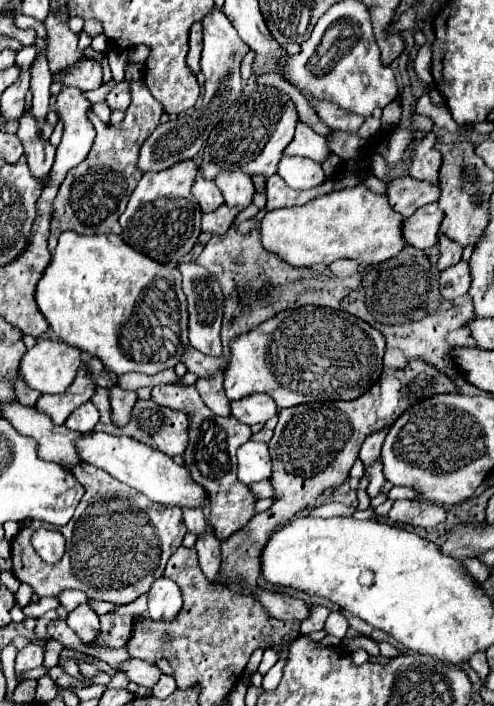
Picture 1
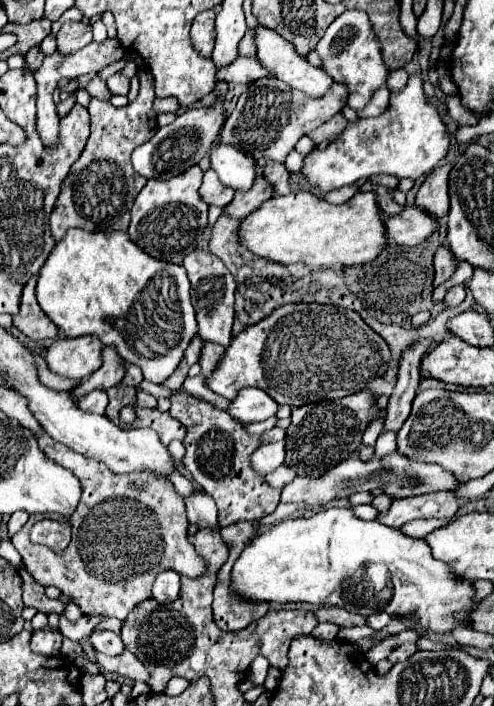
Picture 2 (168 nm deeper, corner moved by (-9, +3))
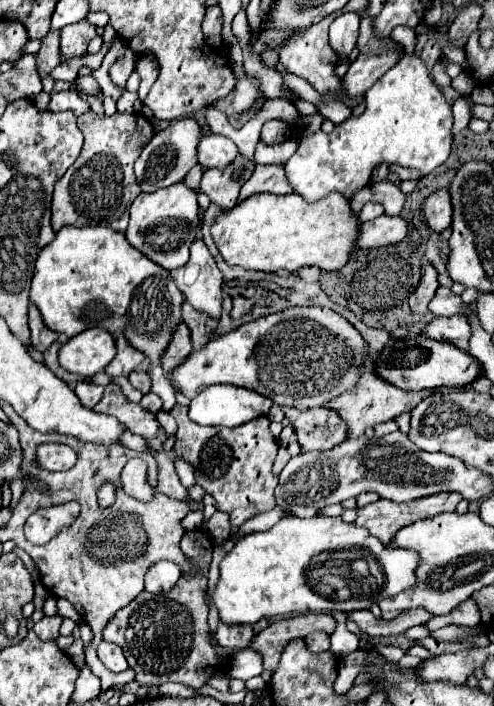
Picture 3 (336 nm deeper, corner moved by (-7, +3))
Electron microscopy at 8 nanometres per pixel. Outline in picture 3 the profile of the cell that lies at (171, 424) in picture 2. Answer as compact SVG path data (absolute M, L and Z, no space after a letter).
M109 384L105 388L101 402L97 402L97 406L93 410L115 416L129 432L139 434L147 440L155 438L155 434L159 430L159 422L157 422L155 414L151 414L149 410L143 410L139 404L129 402L117 384Z

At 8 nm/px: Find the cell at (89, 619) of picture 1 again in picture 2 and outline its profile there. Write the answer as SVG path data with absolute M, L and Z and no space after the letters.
M95 630L89 636L89 642L93 644L93 648L97 652L103 652L107 656L117 656L123 652L123 642L121 642L119 634L115 634L111 630Z

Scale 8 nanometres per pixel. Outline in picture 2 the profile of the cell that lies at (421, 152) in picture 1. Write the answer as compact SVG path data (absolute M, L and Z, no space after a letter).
M445 162L443 166L437 166L431 174L425 176L423 184L419 186L415 204L433 216L441 218L449 212L449 190L447 190L447 178L451 172L451 164Z

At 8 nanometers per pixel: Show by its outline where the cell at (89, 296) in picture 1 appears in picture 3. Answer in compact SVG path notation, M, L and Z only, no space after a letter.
M63 226L55 234L55 240L37 256L33 276L29 302L39 308L49 330L63 332L69 338L87 328L103 328L113 336L127 336L131 346L151 360L151 392L161 396L163 412L169 412L175 406L175 390L169 384L159 358L167 348L175 326L181 322L183 294L165 268L161 270L161 266L135 250L123 232L107 226Z

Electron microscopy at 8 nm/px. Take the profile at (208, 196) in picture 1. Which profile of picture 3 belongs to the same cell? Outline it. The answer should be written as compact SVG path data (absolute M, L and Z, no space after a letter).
M239 154L233 160L233 164L225 166L223 170L217 168L205 170L201 178L201 190L211 198L211 202L219 204L223 210L229 210L237 204L239 190L243 182L251 178L253 170L255 170L255 162Z

